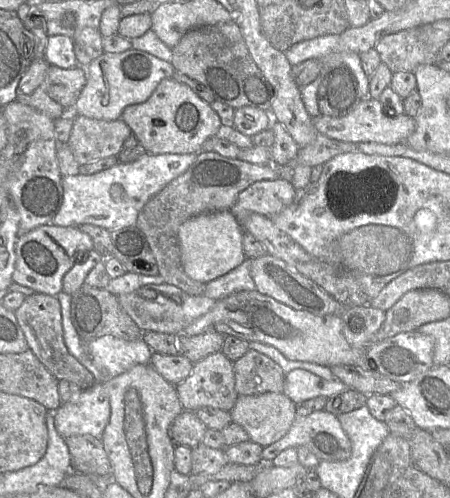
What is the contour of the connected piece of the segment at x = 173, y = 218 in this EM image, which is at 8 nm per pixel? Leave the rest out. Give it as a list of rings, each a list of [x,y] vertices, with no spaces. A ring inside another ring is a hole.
[[[199,151],[195,161],[183,174],[149,199],[139,212],[135,224],[146,236],[164,282],[180,288],[188,295],[203,295],[205,284],[191,279],[183,270],[178,243],[179,227],[189,218],[202,213],[231,211],[241,191],[254,182],[275,180],[280,176],[280,169],[273,164],[252,164],[224,157],[215,151]]]

